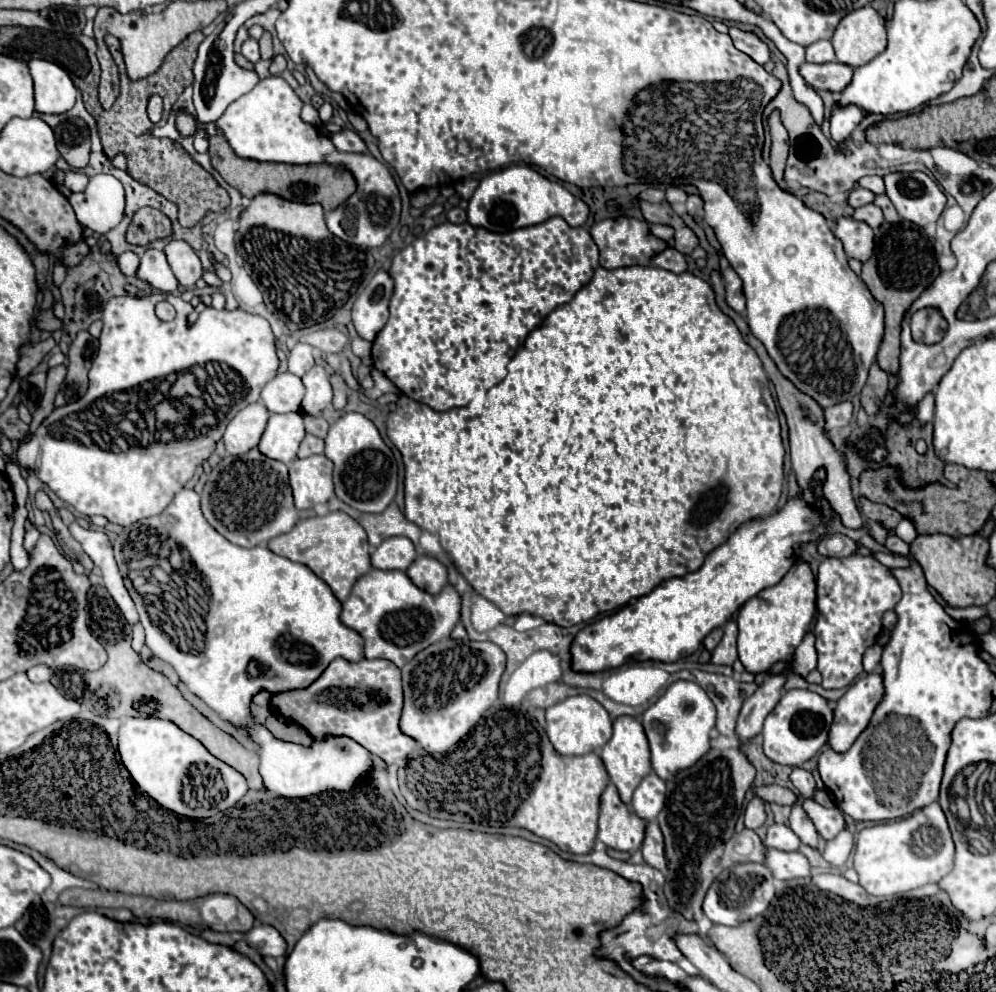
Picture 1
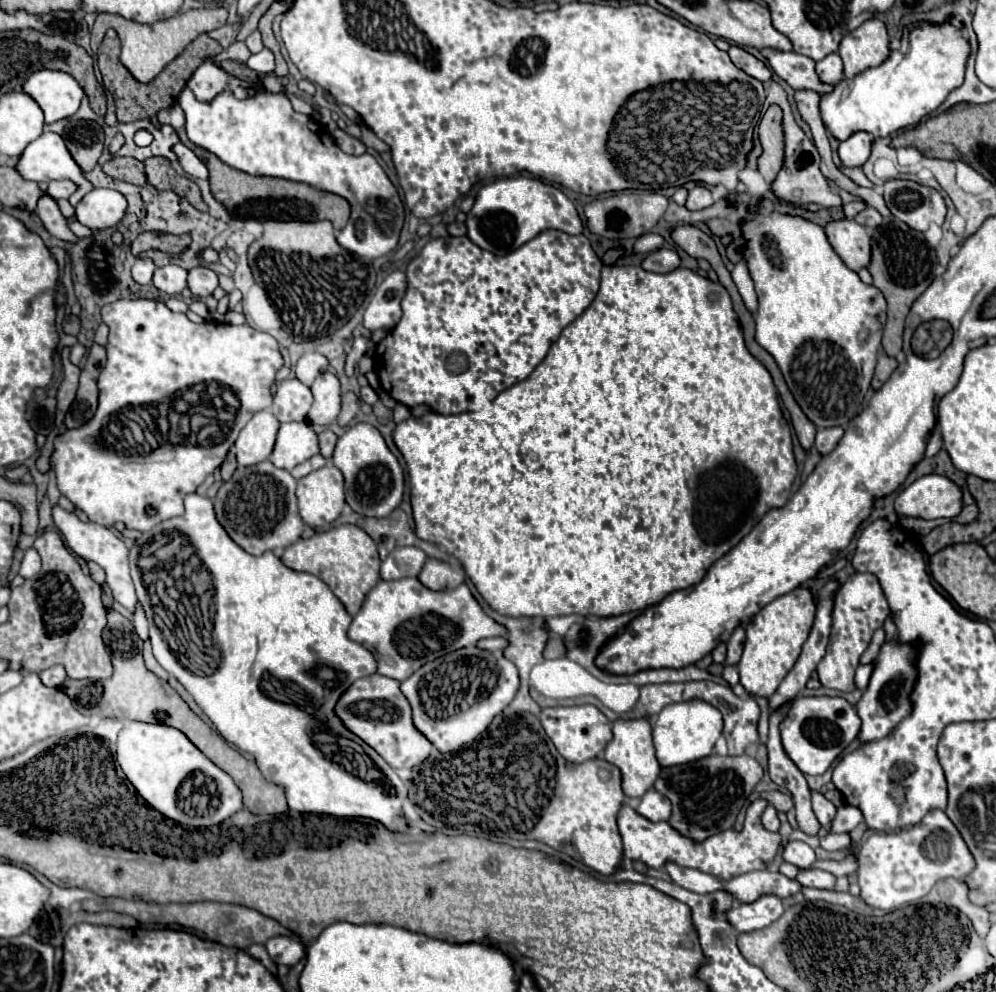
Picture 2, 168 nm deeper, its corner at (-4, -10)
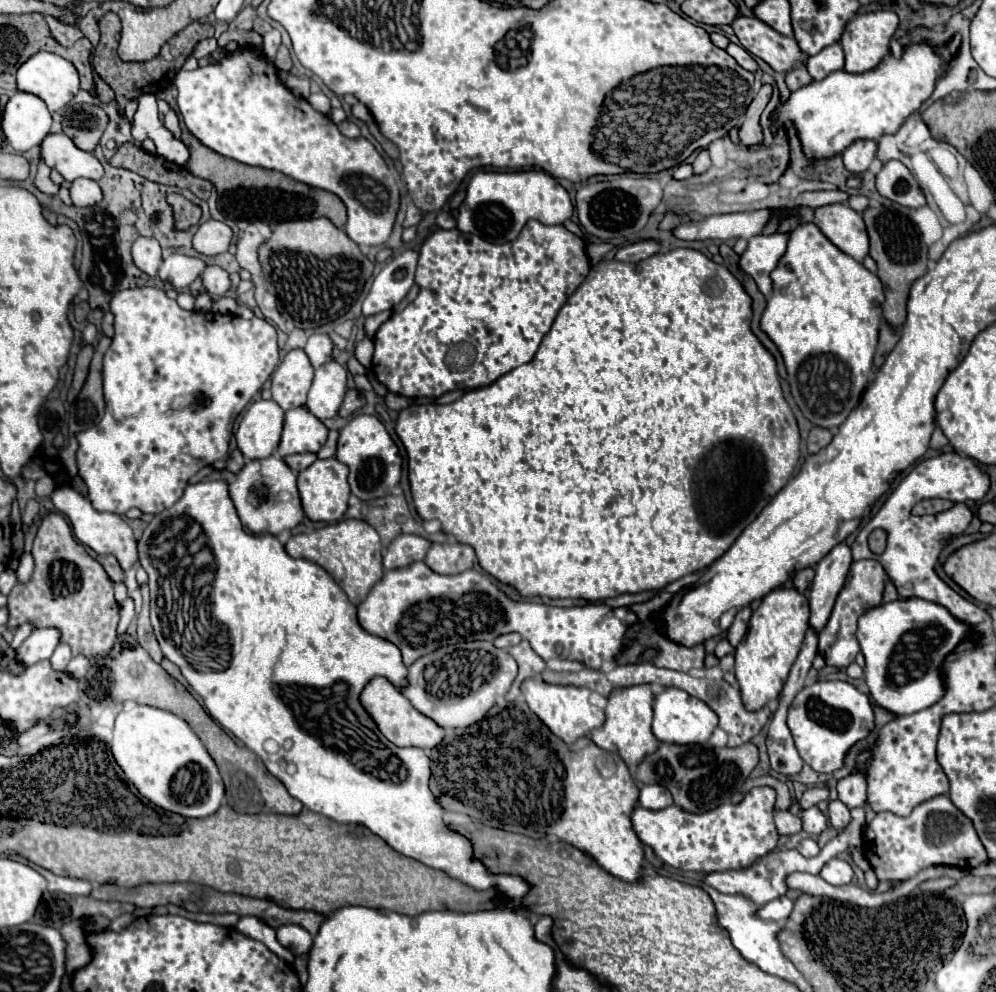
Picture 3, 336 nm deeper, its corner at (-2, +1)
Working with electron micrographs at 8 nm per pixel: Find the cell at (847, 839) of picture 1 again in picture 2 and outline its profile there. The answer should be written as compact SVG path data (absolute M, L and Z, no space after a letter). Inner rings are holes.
M827 833L819 837L819 843L825 851L841 851L847 849L851 843L851 837L847 833Z

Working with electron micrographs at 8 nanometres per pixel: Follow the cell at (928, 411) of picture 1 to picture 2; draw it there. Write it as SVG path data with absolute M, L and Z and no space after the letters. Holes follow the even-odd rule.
M935 429L935 431L931 433L931 437L929 437L929 441L927 441L925 457L933 457L933 455L937 455L937 453L939 453L939 449L941 449L941 443L943 443L941 433L939 433L939 429Z

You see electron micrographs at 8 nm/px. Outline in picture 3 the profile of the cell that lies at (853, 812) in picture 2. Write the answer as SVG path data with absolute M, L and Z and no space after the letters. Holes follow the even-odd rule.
M863 774L845 776L845 778L839 780L839 784L837 784L839 800L841 800L847 808L863 806L863 804L865 804L865 790L867 790L867 784L865 784L865 776L863 776Z

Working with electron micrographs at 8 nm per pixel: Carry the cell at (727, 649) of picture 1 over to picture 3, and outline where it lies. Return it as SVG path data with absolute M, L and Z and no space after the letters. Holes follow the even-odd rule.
M747 606L747 608L743 608L743 610L735 616L735 622L733 622L731 628L727 630L727 640L729 640L729 644L731 644L733 648L735 648L735 646L741 642L741 638L745 636L749 618L751 618L751 608Z

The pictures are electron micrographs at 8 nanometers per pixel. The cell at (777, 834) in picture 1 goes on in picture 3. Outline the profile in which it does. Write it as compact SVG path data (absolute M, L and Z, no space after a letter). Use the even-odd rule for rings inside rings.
M805 838L805 840L801 840L801 842L799 842L797 852L801 852L803 856L817 856L819 846L817 846L817 842L815 842L813 838Z

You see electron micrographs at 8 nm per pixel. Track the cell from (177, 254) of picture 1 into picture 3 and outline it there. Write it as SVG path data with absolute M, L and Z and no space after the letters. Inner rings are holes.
M207 266L203 272L201 272L201 280L203 280L203 286L209 294L213 296L223 296L229 292L231 288L231 282L229 282L229 274L221 268L221 266Z

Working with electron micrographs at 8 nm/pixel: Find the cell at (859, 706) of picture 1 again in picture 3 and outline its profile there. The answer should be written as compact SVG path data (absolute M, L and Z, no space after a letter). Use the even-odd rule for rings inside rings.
M909 598L871 608L861 616L857 638L865 656L865 682L873 704L895 716L919 712L943 694L941 660L963 640L965 624L957 624L939 604Z

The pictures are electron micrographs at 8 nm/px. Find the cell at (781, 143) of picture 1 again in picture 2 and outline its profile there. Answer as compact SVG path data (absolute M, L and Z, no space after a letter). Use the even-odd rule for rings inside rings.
M771 105L759 121L759 141L763 147L761 157L757 159L757 169L767 183L775 179L783 165L783 127L781 127L781 109Z

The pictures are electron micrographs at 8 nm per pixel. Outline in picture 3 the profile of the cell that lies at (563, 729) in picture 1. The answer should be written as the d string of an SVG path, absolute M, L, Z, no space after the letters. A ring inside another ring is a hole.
M541 678L525 680L521 684L523 696L529 704L529 708L543 720L543 724L563 742L573 744L579 738L591 736L593 730L601 728L605 724L605 712L589 702L591 692L587 688L573 688L573 686L553 686L545 684Z

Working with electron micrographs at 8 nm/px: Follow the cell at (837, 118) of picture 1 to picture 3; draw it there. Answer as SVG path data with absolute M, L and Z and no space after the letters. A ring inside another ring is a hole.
M855 140L849 148L843 150L845 168L853 174L865 172L875 158L875 150L877 150L877 144L873 140Z

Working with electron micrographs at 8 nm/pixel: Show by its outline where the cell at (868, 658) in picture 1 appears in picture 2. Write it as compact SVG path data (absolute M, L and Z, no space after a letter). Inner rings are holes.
M859 665L857 675L855 675L855 685L857 685L857 689L861 689L861 691L867 689L867 683L869 683L869 677L871 677L871 671L873 671L873 665Z

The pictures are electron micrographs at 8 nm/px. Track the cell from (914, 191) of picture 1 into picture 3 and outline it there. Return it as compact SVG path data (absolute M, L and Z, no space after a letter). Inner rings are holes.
M889 160L877 174L877 192L905 208L927 206L925 194L909 168L897 160Z

